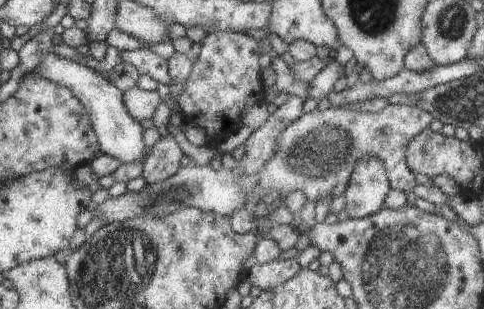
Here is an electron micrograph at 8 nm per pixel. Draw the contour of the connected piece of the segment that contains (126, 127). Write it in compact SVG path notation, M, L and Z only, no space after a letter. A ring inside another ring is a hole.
M52 49L42 55L41 59L42 63L35 70L39 70L45 79L51 80L57 85L68 87L85 106L92 128L95 130L101 153L118 159L121 164L132 164L147 157L149 147L144 142L144 129L129 115L122 100L123 91L93 69L53 55Z

